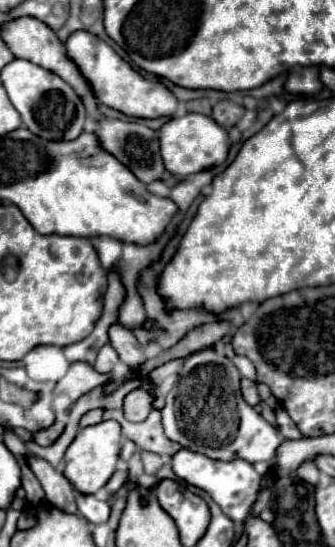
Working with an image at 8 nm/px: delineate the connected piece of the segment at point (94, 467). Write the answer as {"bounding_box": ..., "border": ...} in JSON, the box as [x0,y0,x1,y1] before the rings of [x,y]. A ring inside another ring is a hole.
{"bounding_box":[65,420,121,494],"border":[[[105,420],[95,426],[83,428],[71,446],[65,452],[65,478],[73,484],[73,488],[81,494],[95,494],[99,488],[107,484],[111,474],[115,472],[115,464],[119,458],[119,436],[121,426],[115,420]]]}

